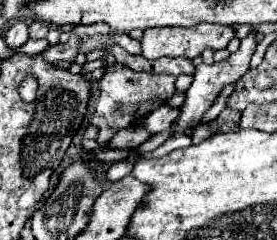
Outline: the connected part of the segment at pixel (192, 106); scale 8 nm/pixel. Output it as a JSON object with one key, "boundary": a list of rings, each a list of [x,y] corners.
{"boundary":[[[251,31],[245,39],[241,39],[241,47],[237,49],[237,53],[231,53],[231,57],[229,57],[227,61],[223,61],[223,63],[213,63],[213,65],[201,63],[201,65],[197,67],[197,71],[195,71],[195,81],[193,81],[191,87],[185,91],[187,99],[185,99],[185,103],[181,105],[181,111],[179,111],[177,121],[173,123],[173,135],[175,135],[175,133],[185,135],[187,129],[193,129],[193,127],[197,127],[197,125],[201,123],[203,115],[205,115],[207,109],[213,105],[213,101],[215,101],[215,97],[219,95],[219,91],[221,91],[225,85],[229,85],[229,83],[237,81],[239,77],[243,77],[243,73],[249,69],[249,61],[251,61],[251,55],[255,53],[255,47],[257,47],[257,31]]]}

